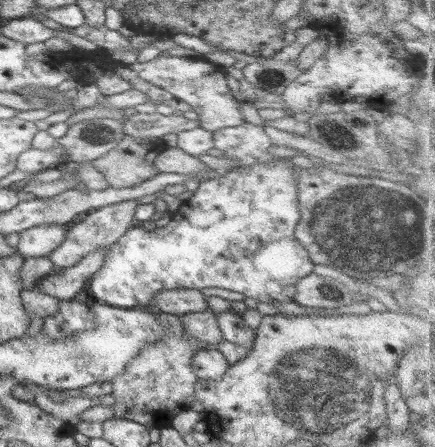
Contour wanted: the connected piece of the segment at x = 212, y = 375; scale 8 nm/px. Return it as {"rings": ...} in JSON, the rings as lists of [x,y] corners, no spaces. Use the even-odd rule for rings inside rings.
{"rings":[[[202,346],[192,355],[191,369],[196,379],[220,380],[228,370],[228,364],[215,346]]]}

